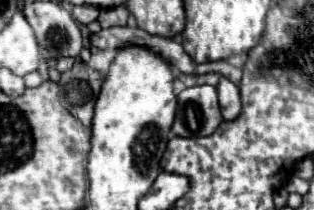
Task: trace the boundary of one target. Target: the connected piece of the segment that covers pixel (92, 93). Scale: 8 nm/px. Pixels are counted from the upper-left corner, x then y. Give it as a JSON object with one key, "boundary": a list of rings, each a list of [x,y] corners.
{"boundary":[[[76,61],[74,67],[64,71],[58,81],[62,105],[88,127],[94,117],[94,105],[102,81],[104,81],[104,73],[92,69],[84,61]]]}

